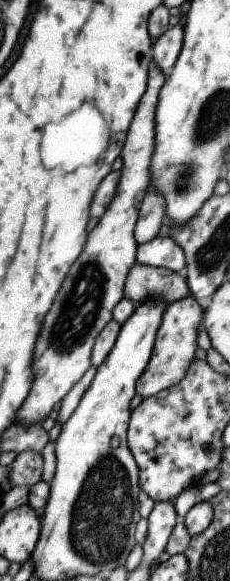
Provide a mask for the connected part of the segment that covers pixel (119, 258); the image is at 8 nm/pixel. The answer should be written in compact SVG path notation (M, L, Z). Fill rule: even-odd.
M152 60L148 69L147 91L137 106L121 154L123 167L115 196L95 228L89 232L83 252L69 270L65 284L53 302L53 310L49 310L49 316L41 328L33 360L35 382L17 414L17 422L22 425L42 423L54 410L55 404L60 404L69 390L83 378L92 365L92 348L97 336L113 319L112 312L119 300L125 297L125 278L137 260L139 244L135 240L134 230L145 192L150 188L149 158L153 152L156 105L165 80L164 73Z

